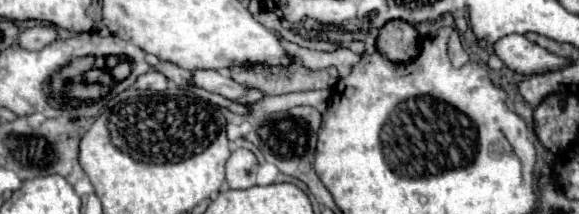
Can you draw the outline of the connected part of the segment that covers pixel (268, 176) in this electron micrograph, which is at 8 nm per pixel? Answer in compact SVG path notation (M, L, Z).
M264 162L264 164L260 166L260 170L258 170L258 184L260 184L260 186L268 186L268 184L272 184L272 182L276 180L278 174L280 174L280 172L276 170L274 164Z

